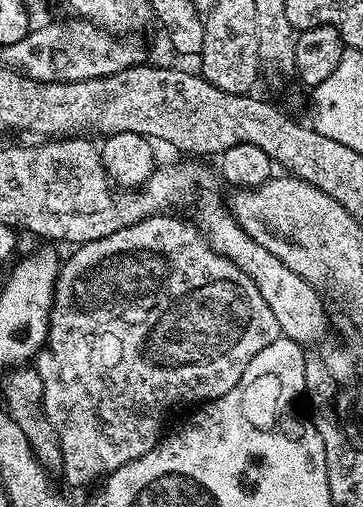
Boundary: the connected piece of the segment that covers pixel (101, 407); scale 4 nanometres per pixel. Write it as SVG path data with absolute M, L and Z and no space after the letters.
M163 215L161 217L149 217L140 223L136 223L127 229L108 235L104 239L96 239L90 241L86 245L77 246L73 250L74 253L70 258L61 262L58 270L58 283L54 288L54 306L50 308L50 326L48 327L48 335L46 336L46 344L36 358L36 368L40 375L40 383L44 389L42 399L42 406L44 407L44 415L48 415L48 423L52 423L52 427L56 429L56 435L60 441L60 451L62 452L62 468L60 470L61 476L66 476L66 481L72 488L78 489L81 485L90 485L101 482L103 479L110 476L120 467L124 467L144 456L148 451L152 451L155 445L162 440L164 430L162 428L166 425L166 420L173 415L174 409L178 409L181 405L190 405L189 407L198 407L207 401L214 401L218 397L224 396L228 391L232 391L232 387L236 387L236 383L240 383L240 375L244 375L244 367L248 367L248 363L252 363L252 359L262 357L265 354L265 349L273 343L274 340L279 340L280 334L278 332L278 324L276 323L276 315L272 315L272 311L268 307L268 303L264 303L264 295L260 295L260 291L256 291L256 283L252 283L252 279L248 279L248 275L241 273L231 261L226 257L221 257L214 248L207 243L205 237L201 236L199 230L193 224L185 225L178 215Z

